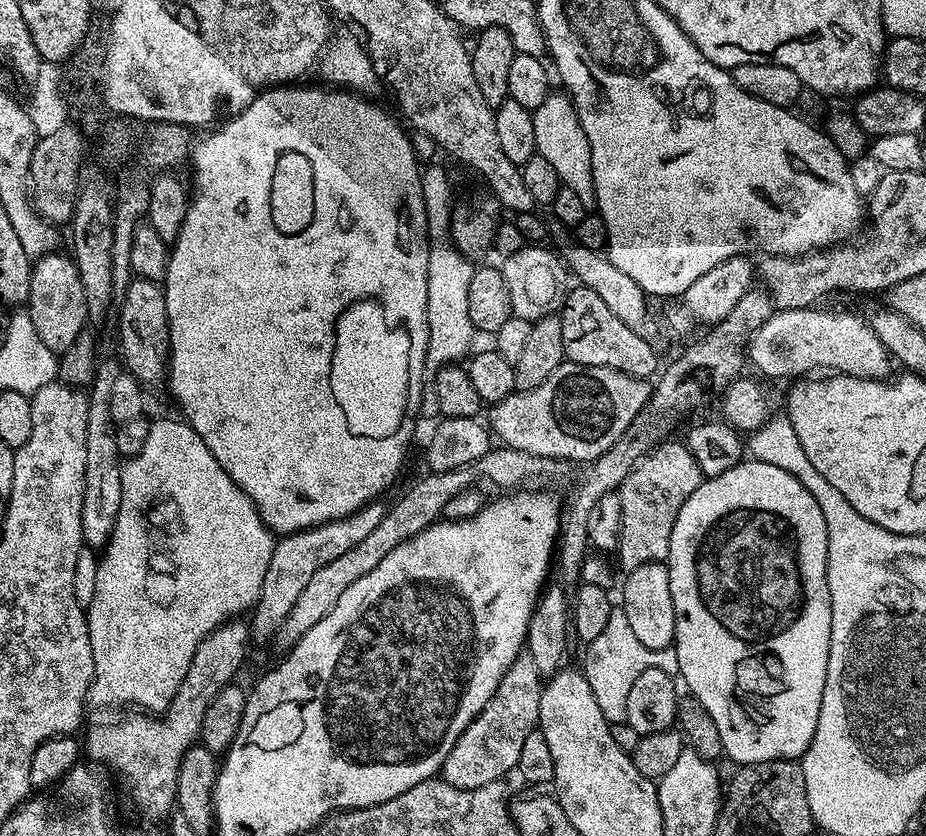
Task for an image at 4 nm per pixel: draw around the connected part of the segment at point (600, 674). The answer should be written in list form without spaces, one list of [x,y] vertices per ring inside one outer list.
[[[613,607],[610,614],[610,622],[606,622],[602,634],[594,638],[584,649],[584,665],[582,671],[586,682],[590,682],[590,690],[594,690],[594,698],[598,701],[604,717],[609,722],[626,721],[626,698],[630,689],[634,687],[634,678],[639,678],[642,670],[650,670],[666,663],[667,671],[679,673],[678,654],[675,647],[663,648],[662,650],[650,650],[638,642],[634,630],[630,630],[630,622],[626,622],[626,614],[623,607]]]

